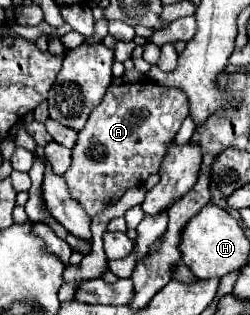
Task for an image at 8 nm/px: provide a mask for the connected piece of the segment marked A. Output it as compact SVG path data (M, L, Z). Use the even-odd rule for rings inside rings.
M146 78L132 84L112 84L100 106L92 110L86 126L78 132L72 164L62 174L70 198L94 218L120 200L128 188L142 186L150 174L158 172L166 146L174 140L188 110L190 102L180 88L162 86Z

